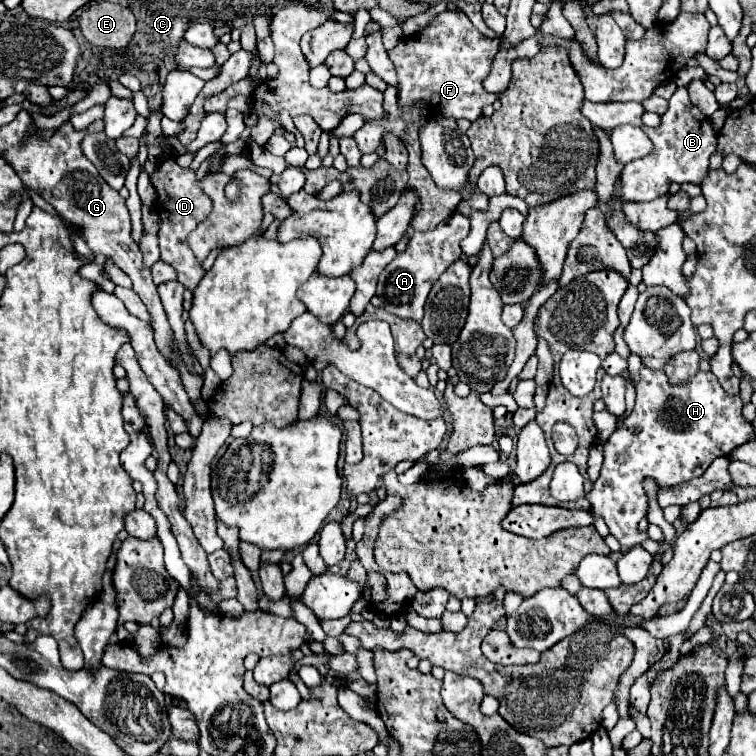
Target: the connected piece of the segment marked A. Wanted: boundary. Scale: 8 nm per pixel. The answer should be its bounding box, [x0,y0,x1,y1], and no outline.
[371,214,469,318]

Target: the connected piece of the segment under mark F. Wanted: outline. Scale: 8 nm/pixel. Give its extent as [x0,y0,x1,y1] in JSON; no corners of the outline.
[389,12,499,122]

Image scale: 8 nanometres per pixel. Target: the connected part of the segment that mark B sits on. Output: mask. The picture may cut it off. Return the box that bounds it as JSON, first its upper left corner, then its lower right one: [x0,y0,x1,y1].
[621,88,717,202]

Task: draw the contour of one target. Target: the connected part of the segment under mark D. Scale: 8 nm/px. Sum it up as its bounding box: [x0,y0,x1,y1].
[151,160,211,290]

